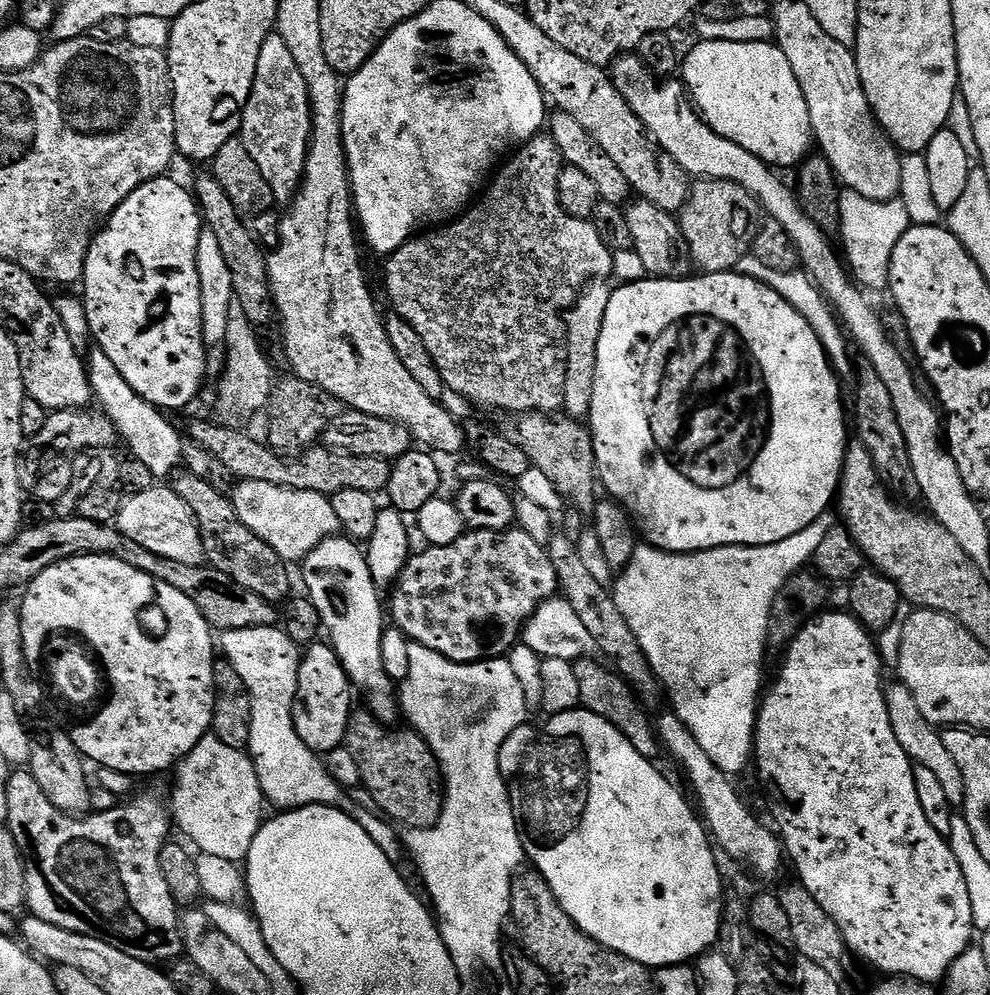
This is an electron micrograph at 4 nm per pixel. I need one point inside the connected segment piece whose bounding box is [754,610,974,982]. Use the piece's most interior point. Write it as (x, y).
(844, 794)

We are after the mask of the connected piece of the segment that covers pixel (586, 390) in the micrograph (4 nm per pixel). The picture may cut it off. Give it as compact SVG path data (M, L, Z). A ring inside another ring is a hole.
M597 278L584 286L576 303L566 313L562 331L566 346L566 386L563 411L573 420L587 421L592 415L594 398L594 374L598 370L598 338L602 338L602 318L606 318L606 306L614 291L603 279Z

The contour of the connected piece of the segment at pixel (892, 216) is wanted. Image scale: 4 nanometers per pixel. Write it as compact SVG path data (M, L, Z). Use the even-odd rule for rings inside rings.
M844 190L839 193L838 229L840 228L840 236L844 239L842 252L846 257L846 264L851 275L865 289L882 288L884 290L888 288L888 275L894 246L898 246L902 234L906 234L909 227L910 221L906 214L906 206L899 198L871 200L857 192Z

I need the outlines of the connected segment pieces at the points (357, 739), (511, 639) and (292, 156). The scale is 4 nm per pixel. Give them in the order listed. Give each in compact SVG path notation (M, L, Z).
M371 710L363 711L353 711L343 743L343 747L348 748L350 754L354 754L354 762L358 762L360 783L363 791L366 790L372 795L373 802L371 801L371 803L389 821L395 822L397 825L404 824L403 827L405 829L434 827L444 809L444 797L446 795L444 791L444 777L440 771L440 761L437 753L430 750L430 746L415 730L391 732L388 729L391 727L381 720L379 716L375 716Z
M513 526L501 532L468 530L446 546L424 546L421 552L413 551L402 574L391 585L391 592L391 623L402 629L411 643L426 646L459 664L477 664L480 660L507 657L538 606L557 595L558 585L545 545L534 542L530 534Z
M275 34L262 42L254 86L244 107L238 139L246 146L250 158L258 162L258 170L262 170L262 178L270 182L273 197L277 201L291 201L304 179L308 144L312 141L312 103L306 78L302 78L294 54L290 54L286 42Z

